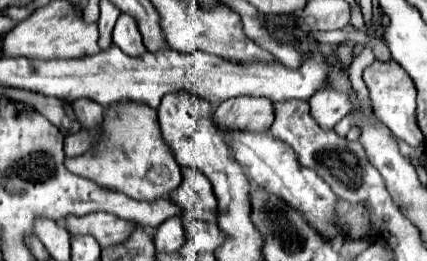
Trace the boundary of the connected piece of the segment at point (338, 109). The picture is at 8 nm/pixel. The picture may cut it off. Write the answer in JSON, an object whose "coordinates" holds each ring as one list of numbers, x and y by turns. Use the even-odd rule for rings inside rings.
{"coordinates":[[325,89,317,91,311,99,311,115,323,129,333,129,349,111,351,111,351,99,343,95,343,91]]}

